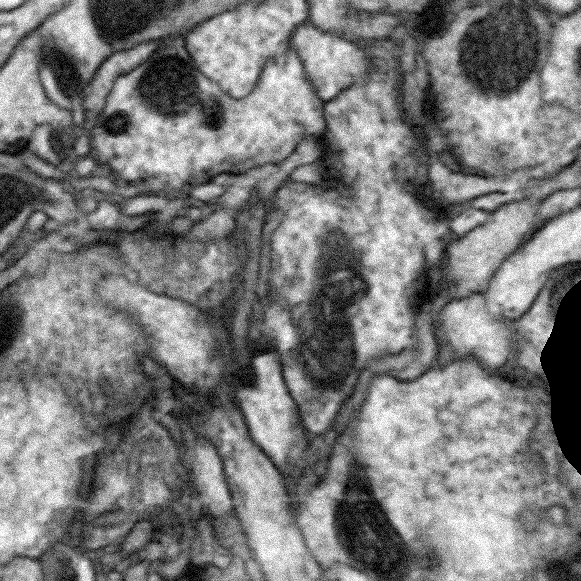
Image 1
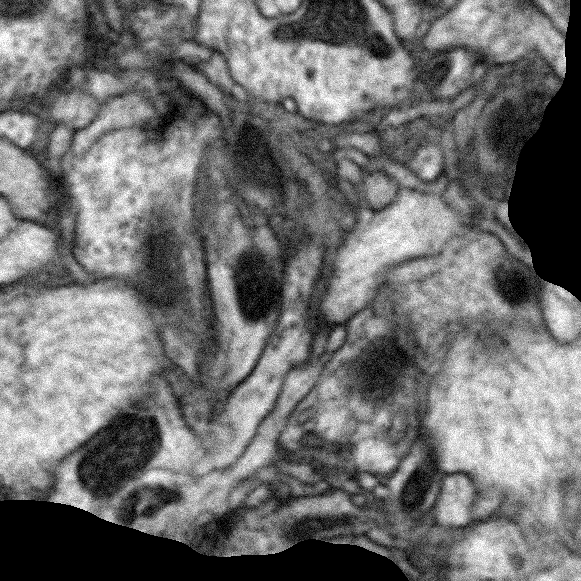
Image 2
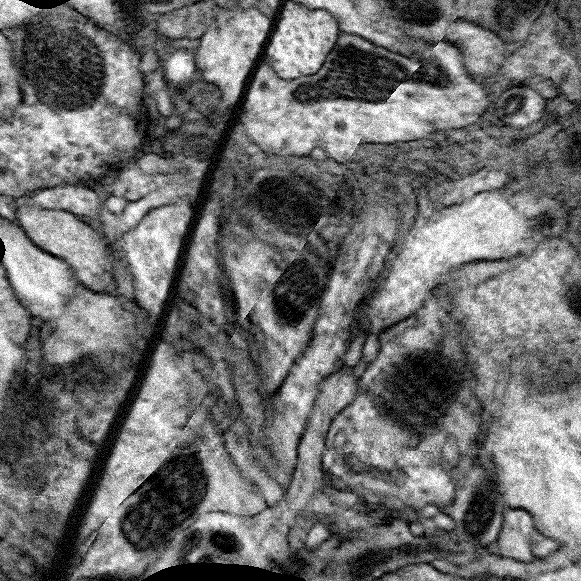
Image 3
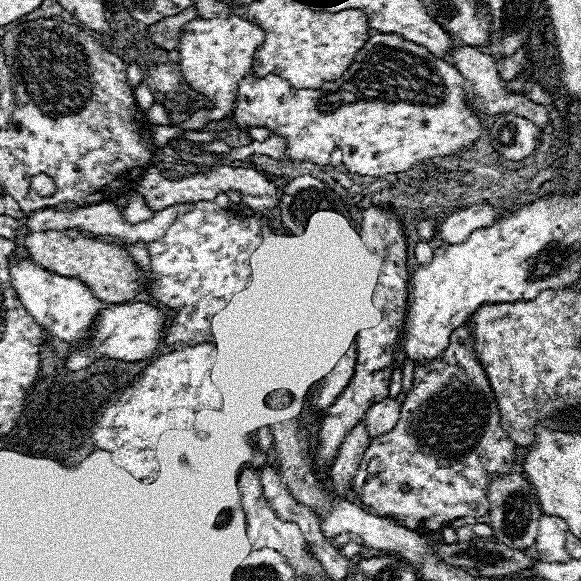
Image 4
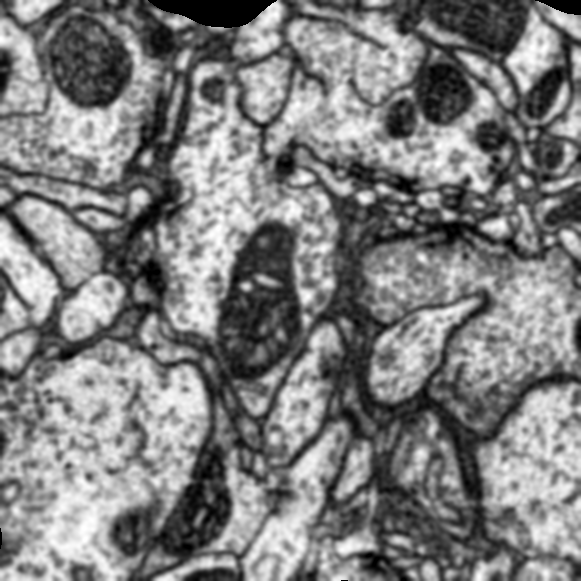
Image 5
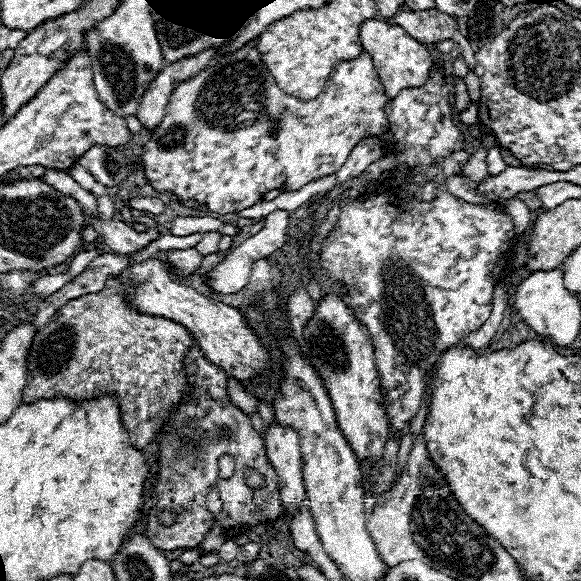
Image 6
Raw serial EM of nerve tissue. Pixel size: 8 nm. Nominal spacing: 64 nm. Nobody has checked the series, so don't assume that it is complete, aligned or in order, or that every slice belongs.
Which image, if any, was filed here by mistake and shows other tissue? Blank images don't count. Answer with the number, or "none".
none

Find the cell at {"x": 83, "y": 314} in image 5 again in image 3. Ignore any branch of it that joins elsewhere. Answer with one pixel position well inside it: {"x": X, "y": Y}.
{"x": 94, "y": 322}

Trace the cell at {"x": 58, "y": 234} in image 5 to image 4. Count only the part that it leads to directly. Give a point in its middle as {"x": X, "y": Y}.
{"x": 108, "y": 272}

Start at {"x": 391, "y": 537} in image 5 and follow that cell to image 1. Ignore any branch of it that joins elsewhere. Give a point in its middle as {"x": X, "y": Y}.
{"x": 155, "y": 550}

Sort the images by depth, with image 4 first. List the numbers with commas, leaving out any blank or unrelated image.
4, 3, 2, 6, 1, 5

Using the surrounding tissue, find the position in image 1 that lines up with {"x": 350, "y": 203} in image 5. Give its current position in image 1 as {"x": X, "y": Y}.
{"x": 257, "y": 197}

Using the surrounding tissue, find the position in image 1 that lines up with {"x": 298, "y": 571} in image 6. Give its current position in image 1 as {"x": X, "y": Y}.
{"x": 222, "y": 568}

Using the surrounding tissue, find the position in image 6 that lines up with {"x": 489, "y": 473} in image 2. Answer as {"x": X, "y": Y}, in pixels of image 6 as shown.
{"x": 61, "y": 565}

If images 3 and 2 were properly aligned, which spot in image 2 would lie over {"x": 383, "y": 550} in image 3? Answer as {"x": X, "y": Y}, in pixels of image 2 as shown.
{"x": 321, "y": 519}

